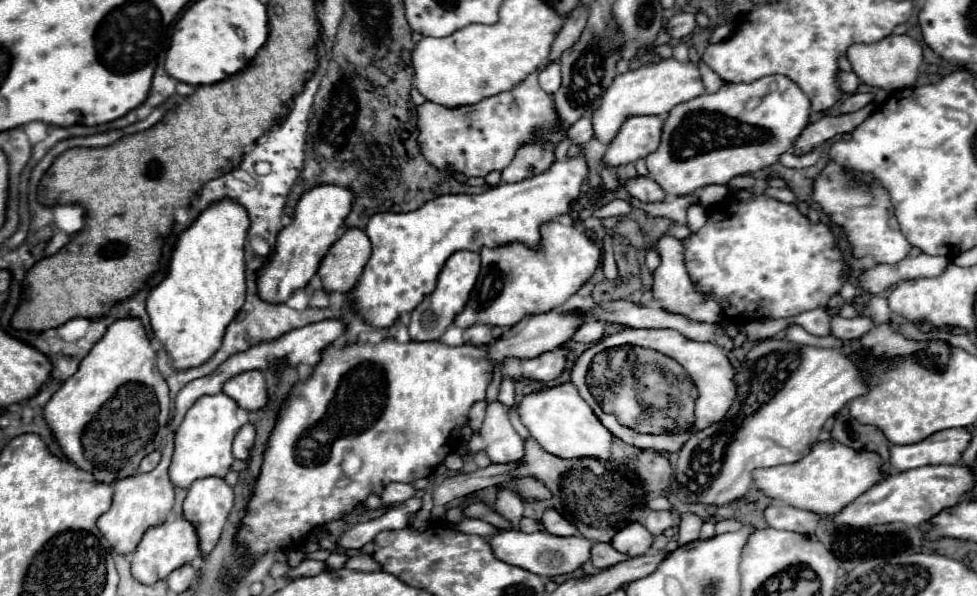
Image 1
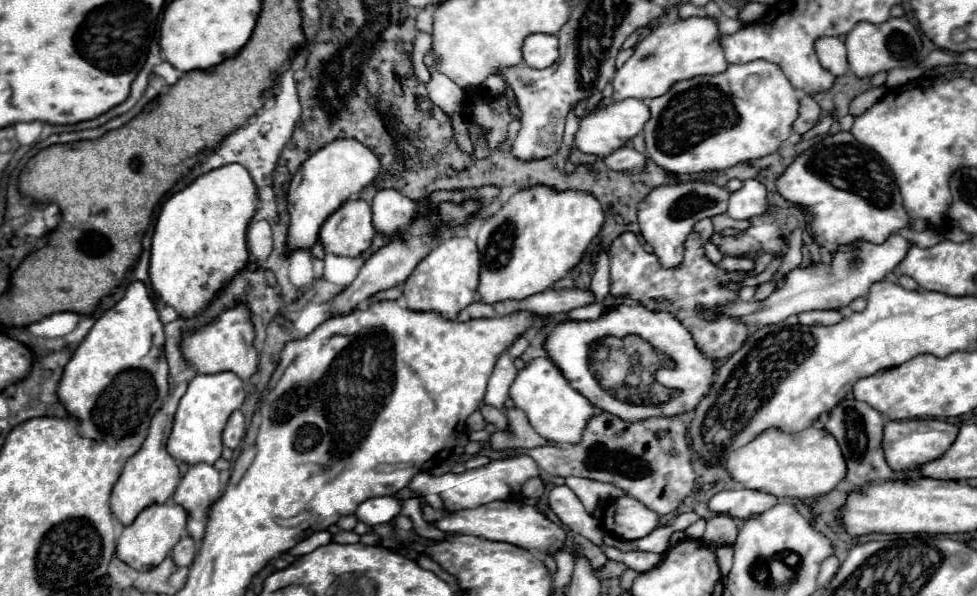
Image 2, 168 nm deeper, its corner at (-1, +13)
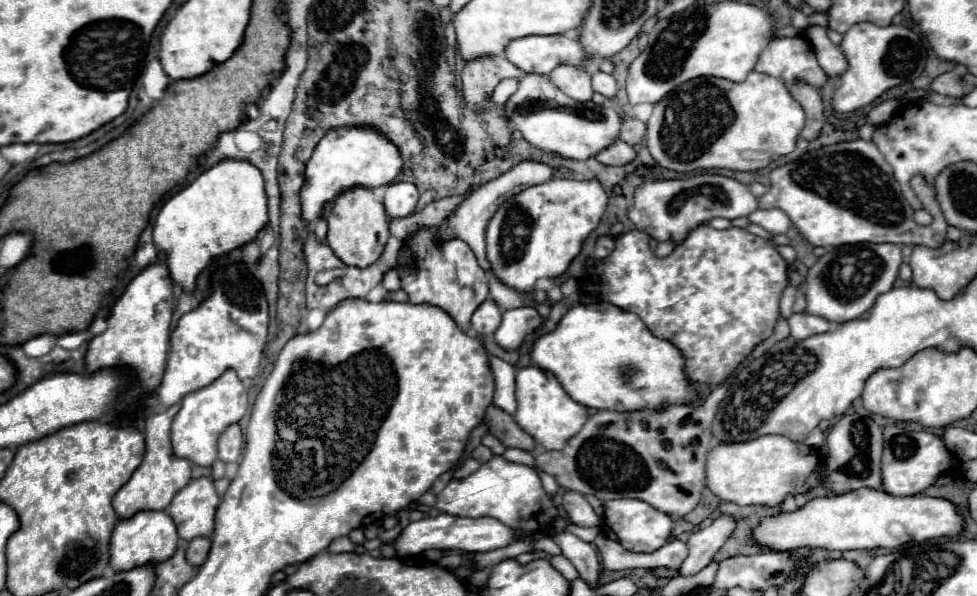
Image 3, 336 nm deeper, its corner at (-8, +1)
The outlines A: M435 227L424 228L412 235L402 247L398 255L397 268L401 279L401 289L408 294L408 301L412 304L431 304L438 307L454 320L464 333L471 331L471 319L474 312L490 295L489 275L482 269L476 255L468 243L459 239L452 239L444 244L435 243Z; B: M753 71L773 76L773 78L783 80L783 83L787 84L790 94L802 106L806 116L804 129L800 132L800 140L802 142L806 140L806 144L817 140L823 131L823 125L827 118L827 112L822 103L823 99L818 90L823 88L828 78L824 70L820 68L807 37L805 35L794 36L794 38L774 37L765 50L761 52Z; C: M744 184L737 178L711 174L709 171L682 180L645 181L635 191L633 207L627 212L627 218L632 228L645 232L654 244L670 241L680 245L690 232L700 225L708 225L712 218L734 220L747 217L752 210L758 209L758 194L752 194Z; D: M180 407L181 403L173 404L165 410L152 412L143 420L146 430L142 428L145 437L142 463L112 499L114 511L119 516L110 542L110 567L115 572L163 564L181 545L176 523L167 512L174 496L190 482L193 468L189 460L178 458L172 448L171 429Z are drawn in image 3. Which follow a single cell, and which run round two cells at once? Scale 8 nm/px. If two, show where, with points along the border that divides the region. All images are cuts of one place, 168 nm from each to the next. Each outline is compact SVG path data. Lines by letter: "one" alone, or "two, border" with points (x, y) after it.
A: one
B: two, border (789, 87), (792, 83), (803, 82), (808, 83), (817, 90)
C: one
D: two, border (166, 511), (143, 510), (134, 513), (127, 519), (119, 519)

